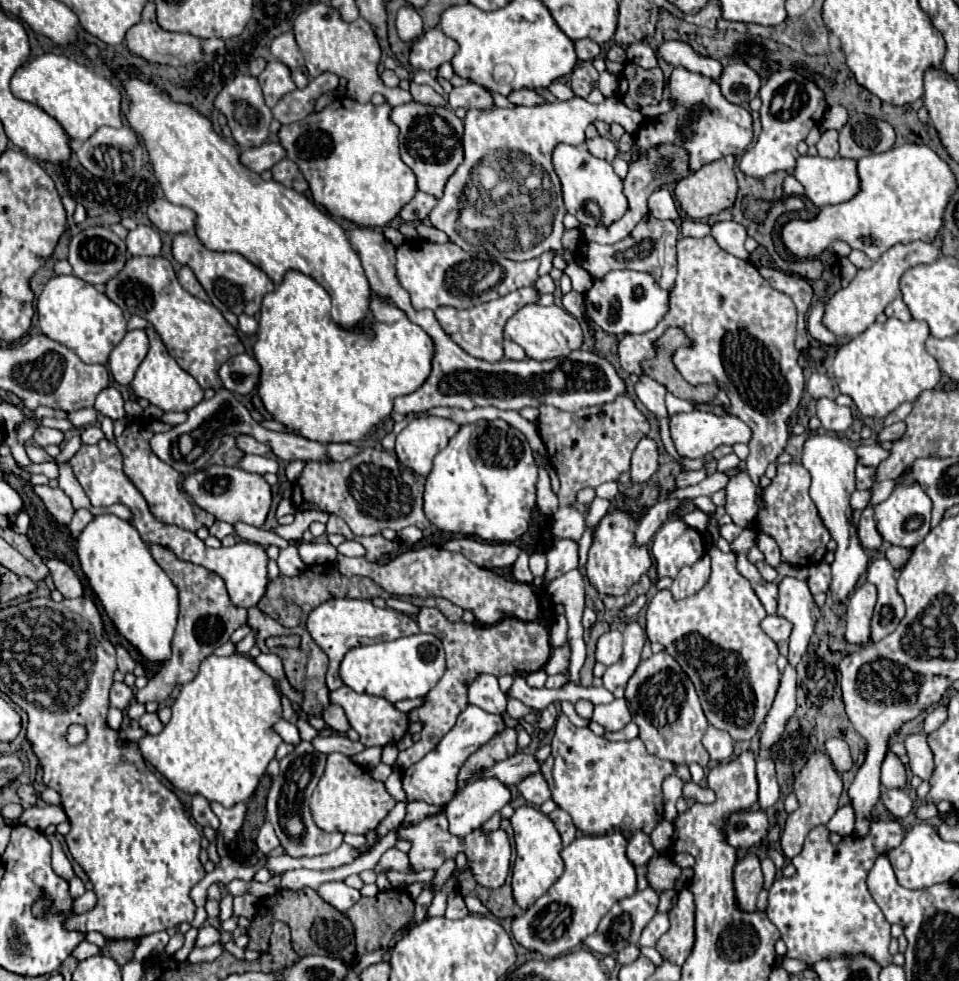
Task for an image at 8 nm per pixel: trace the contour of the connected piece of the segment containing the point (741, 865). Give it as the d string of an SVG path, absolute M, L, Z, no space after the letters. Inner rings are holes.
M748 851L734 867L734 885L738 893L738 905L750 911L756 909L756 897L762 889L762 871L760 859L754 851Z

